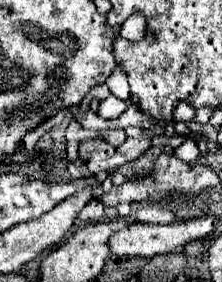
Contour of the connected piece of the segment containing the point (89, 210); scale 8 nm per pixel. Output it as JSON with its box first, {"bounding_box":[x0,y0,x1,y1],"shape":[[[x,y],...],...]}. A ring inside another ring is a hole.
{"bounding_box":[77,202,103,222],"shape":[[[89,202],[79,214],[77,214],[77,220],[81,220],[81,222],[99,222],[99,220],[103,220],[103,204],[101,202]]]}

